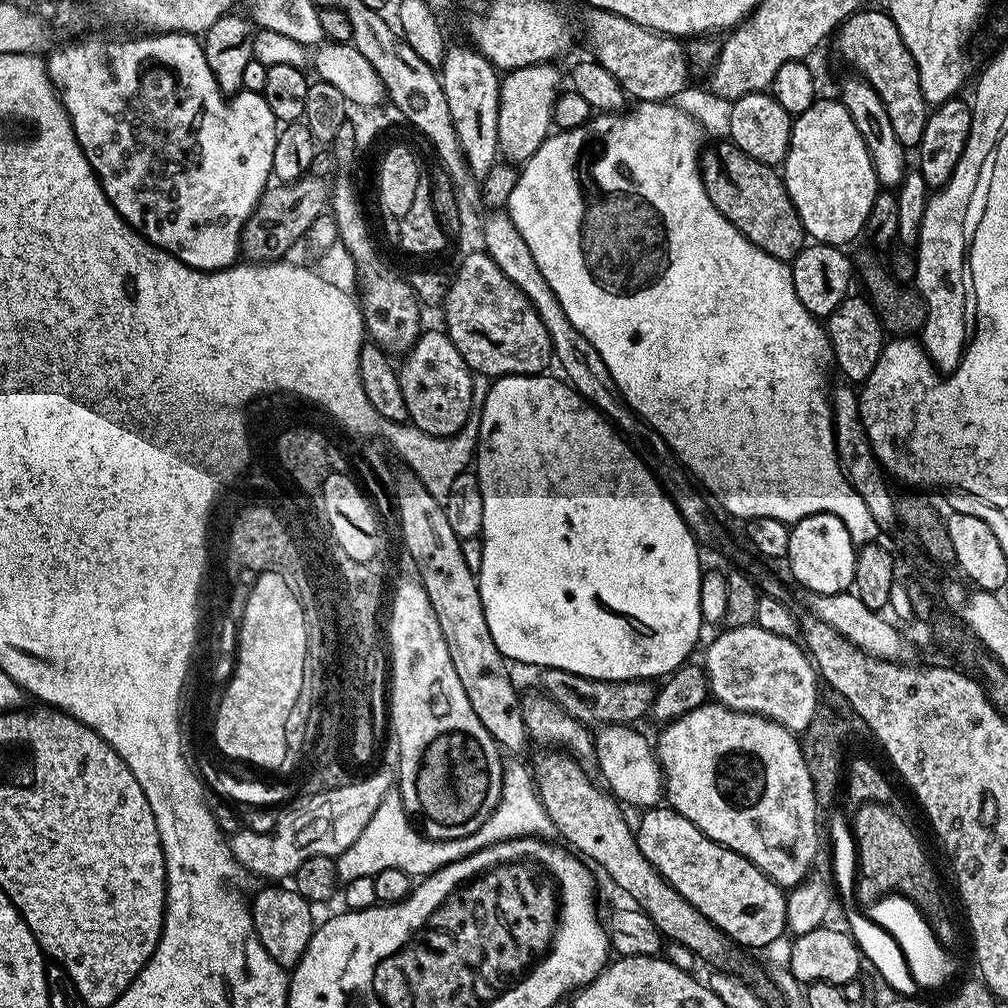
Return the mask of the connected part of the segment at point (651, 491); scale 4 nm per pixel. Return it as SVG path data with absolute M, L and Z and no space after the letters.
M541 374L538 376L501 376L491 381L488 393L486 394L486 402L483 408L479 409L480 417L480 439L476 442L476 454L474 457L474 471L476 477L480 479L482 486L482 530L480 536L484 541L484 549L482 550L482 570L478 573L480 581L480 597L482 598L482 610L486 614L486 626L490 626L490 638L494 638L494 646L498 646L498 650L504 655L504 659L509 662L517 660L520 664L537 664L540 670L557 668L563 672L573 672L579 676L586 678L594 678L595 680L652 680L667 677L676 671L681 664L689 659L688 656L692 652L692 647L696 644L696 639L700 636L700 628L702 629L702 621L700 619L700 577L702 575L702 567L700 568L700 552L696 540L692 536L692 532L686 526L686 522L682 518L682 514L678 514L678 510L674 506L672 497L668 495L663 484L654 475L653 469L638 455L637 449L633 448L631 443L614 427L611 420L604 413L583 400L578 395L575 388L563 379L548 376L549 374Z

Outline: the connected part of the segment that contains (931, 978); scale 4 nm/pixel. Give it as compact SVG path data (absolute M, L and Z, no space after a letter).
M893 894L869 905L866 914L898 942L917 987L938 988L951 978L956 966L949 952L942 946L943 941L936 935L931 921L926 916L924 918L921 912L921 907L912 900Z

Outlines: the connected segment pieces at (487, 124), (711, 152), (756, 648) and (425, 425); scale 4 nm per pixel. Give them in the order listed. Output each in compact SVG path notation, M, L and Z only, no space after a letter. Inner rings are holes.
M454 43L447 49L445 60L438 69L442 90L446 94L446 106L450 106L450 118L462 146L462 154L470 170L483 178L490 166L498 163L498 98L501 73L488 59L467 43Z
M731 142L712 144L700 154L704 189L721 212L754 246L766 254L791 262L804 248L806 233L798 210L784 185L783 175L773 165L763 164Z
M755 622L737 628L725 627L723 631L713 638L708 653L702 659L702 667L708 673L711 699L733 708L735 712L753 712L755 716L765 716L767 720L778 722L786 730L805 733L816 716L822 693L816 665L807 651L796 640L778 638L778 634L762 630Z
M443 330L437 332L421 331L419 339L403 357L404 365L399 365L400 385L402 386L402 398L406 398L406 410L408 420L418 430L422 430L431 436L453 436L460 432L462 426L473 415L472 407L472 378L473 371L466 366L462 354L458 354L458 346L450 342L448 333Z

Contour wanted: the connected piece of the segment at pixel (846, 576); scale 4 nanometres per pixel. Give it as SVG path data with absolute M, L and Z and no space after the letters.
M810 514L791 525L790 546L786 557L786 565L792 571L792 576L808 592L820 594L838 594L852 588L854 566L856 565L856 545L850 538L850 530L842 526L842 518L834 518L834 514Z

